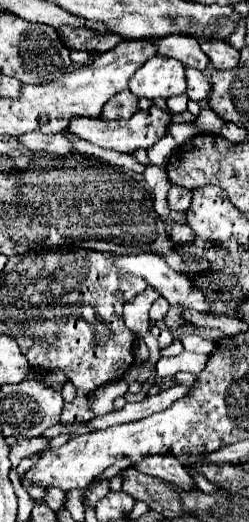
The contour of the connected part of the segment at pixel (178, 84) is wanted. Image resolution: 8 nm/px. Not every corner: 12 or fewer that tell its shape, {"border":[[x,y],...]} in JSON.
{"border":[[154,55],[130,79],[138,97],[186,91],[186,67]]}

